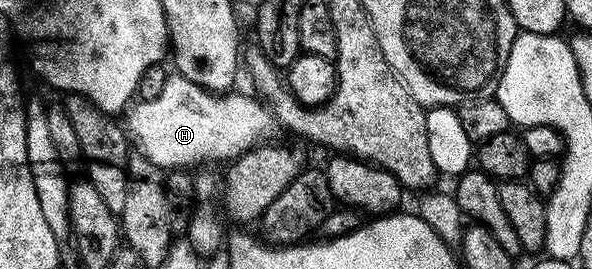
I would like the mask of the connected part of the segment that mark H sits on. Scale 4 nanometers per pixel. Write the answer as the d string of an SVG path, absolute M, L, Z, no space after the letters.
M177 72L172 73L157 100L136 101L126 111L125 133L134 149L136 146L142 157L160 168L195 168L200 164L215 164L211 162L218 158L234 160L273 127L273 115L258 97L235 93L220 96L193 84L193 80L185 80Z

